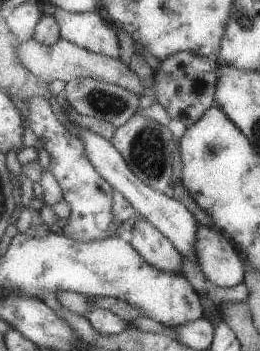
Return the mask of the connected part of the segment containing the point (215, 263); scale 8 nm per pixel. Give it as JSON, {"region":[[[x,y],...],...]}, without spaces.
{"region":[[[196,225],[194,257],[209,284],[233,287],[244,278],[244,263],[232,243],[215,228]]]}

